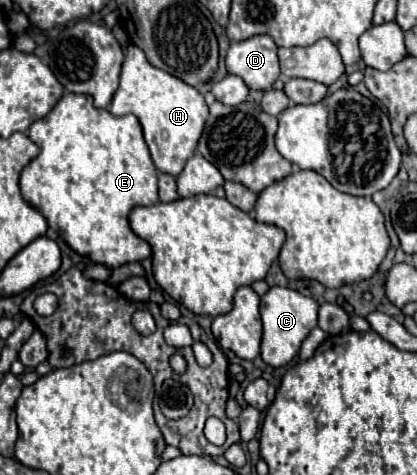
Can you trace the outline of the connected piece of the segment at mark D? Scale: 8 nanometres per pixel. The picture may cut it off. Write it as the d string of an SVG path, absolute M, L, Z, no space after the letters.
M253 36L231 42L225 56L227 72L243 78L251 90L271 90L279 78L277 46L271 36Z

